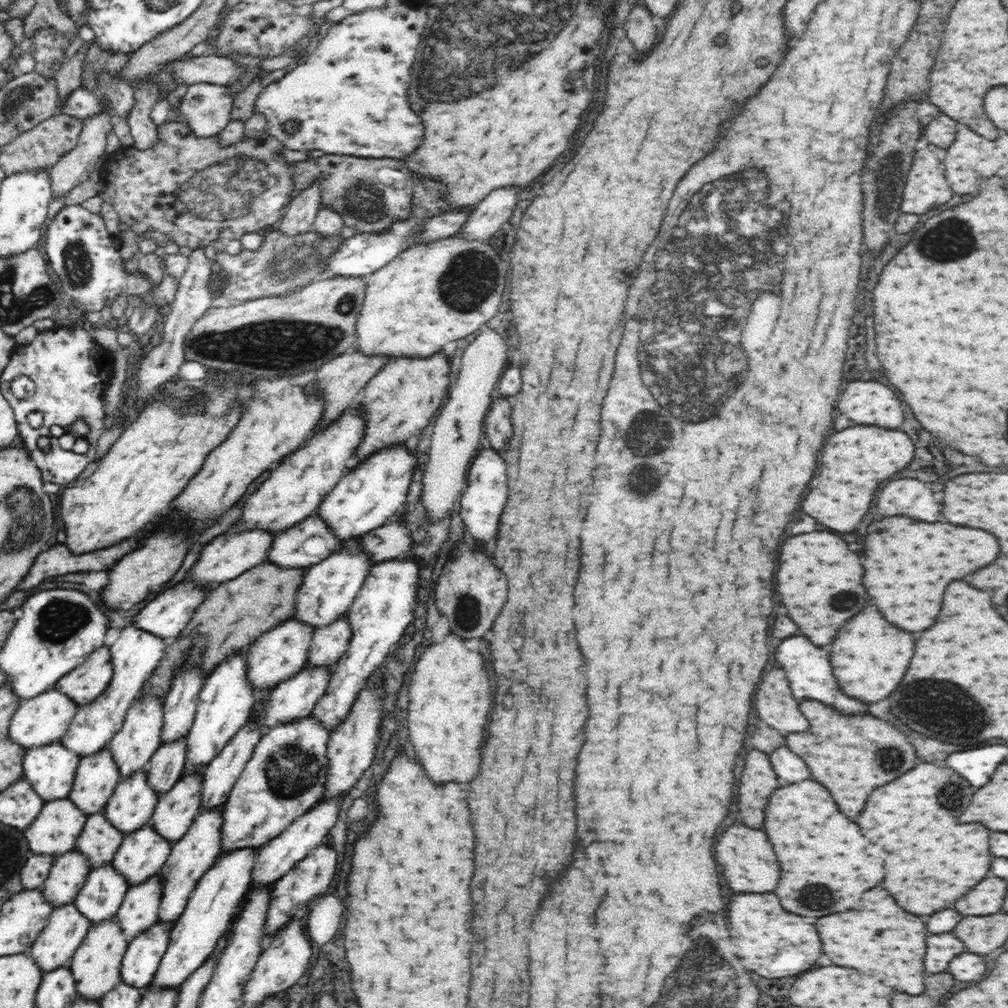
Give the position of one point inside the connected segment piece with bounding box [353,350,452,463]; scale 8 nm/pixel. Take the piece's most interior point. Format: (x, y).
(399, 401)

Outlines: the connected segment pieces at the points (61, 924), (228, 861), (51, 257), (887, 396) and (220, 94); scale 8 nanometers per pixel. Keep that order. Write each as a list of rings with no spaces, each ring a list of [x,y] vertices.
[[[74,903],[58,906],[28,953],[44,973],[69,966],[91,926]]]
[[[238,848],[220,854],[216,864],[206,870],[190,894],[186,910],[170,931],[168,948],[151,980],[153,988],[175,988],[181,985],[215,950],[219,938],[229,929],[240,899],[249,890],[258,848]]]
[[[81,205],[63,207],[56,217],[48,222],[47,231],[44,234],[43,250],[48,256],[48,266],[52,268],[52,272],[58,276],[58,283],[65,300],[72,299],[75,307],[79,311],[100,312],[104,308],[104,304],[115,299],[120,294],[126,294],[126,297],[139,296],[141,302],[146,302],[146,298],[154,292],[156,285],[150,283],[150,279],[140,271],[127,272],[124,267],[125,261],[120,253],[120,242],[118,238],[112,236],[103,220],[98,214],[92,214],[85,210]]]
[[[850,382],[838,396],[838,410],[856,424],[898,428],[904,420],[900,398],[880,382]]]
[[[201,82],[187,87],[185,95],[180,100],[181,118],[186,119],[186,124],[196,138],[210,138],[219,135],[230,122],[232,101],[234,95],[226,86]]]

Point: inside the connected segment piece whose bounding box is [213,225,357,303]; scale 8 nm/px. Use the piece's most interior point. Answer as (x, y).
(272, 264)

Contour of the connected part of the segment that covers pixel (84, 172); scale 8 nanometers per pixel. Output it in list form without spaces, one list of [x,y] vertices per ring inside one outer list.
[[[108,111],[99,112],[97,115],[92,115],[83,119],[82,130],[78,137],[78,144],[70,149],[49,171],[50,190],[54,197],[67,197],[70,191],[88,180],[88,176],[96,170],[98,160],[102,155],[106,155],[106,139],[109,132],[112,132],[112,123],[110,118],[112,114]]]

